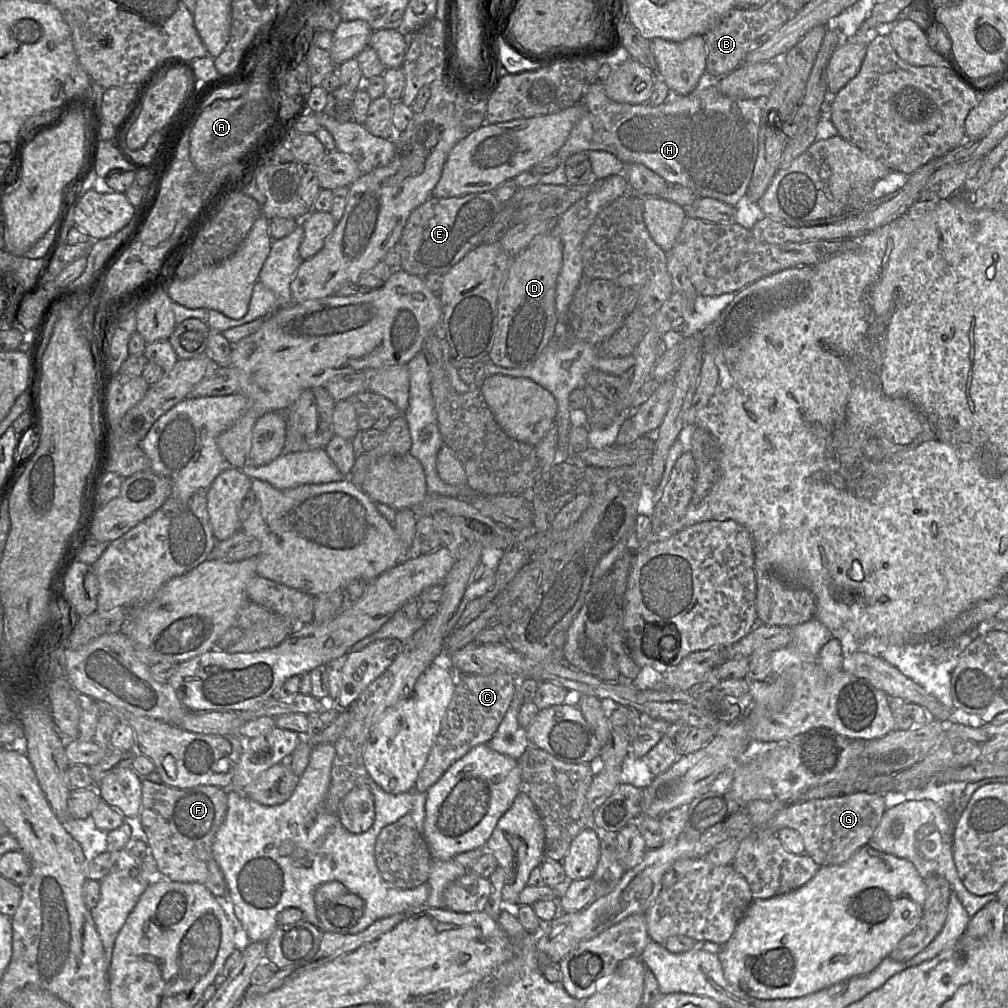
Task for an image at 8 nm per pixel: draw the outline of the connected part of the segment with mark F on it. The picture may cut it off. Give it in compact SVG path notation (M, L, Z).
M144 777L141 787L141 826L162 876L175 882L199 883L215 897L228 898L227 884L213 856L215 835L227 813L227 791L209 785L176 788Z

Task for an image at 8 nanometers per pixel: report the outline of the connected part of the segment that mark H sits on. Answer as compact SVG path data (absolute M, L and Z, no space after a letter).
M705 72L691 93L679 95L670 90L666 100L657 106L614 102L606 96L603 85L587 85L581 99L581 116L556 152L558 166L552 172L541 175L539 183L567 184L565 162L568 157L577 152L603 150L614 154L624 164L643 164L667 183L683 185L698 197L715 198L735 207L747 193L753 175L758 154L761 110L757 99L736 99L723 95L718 88L719 80Z

